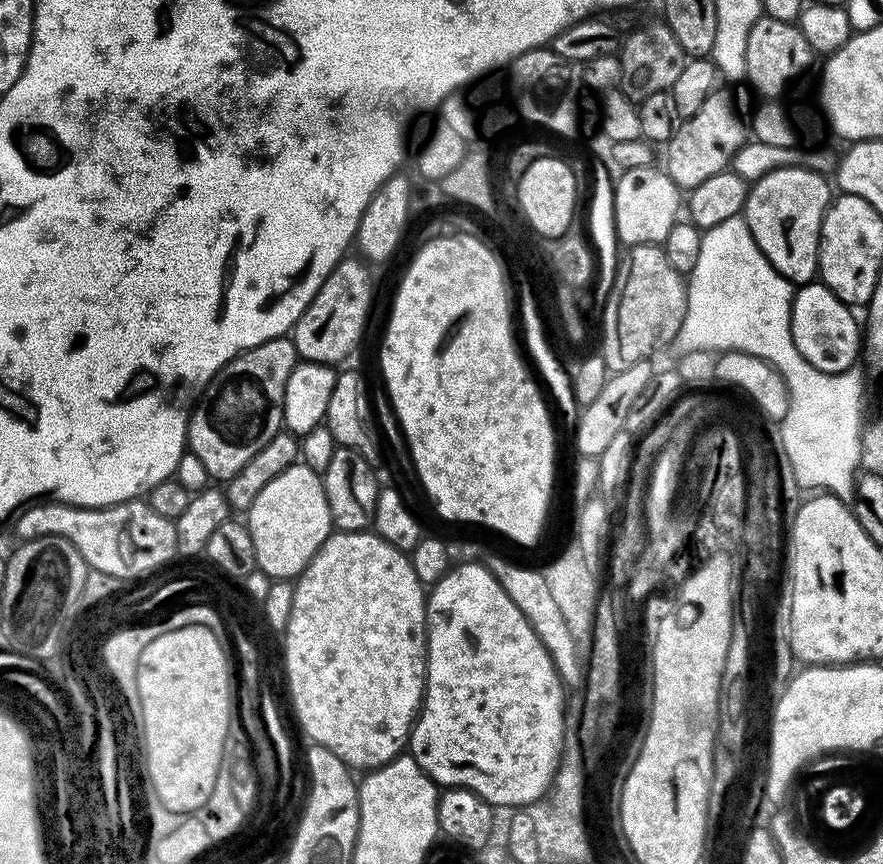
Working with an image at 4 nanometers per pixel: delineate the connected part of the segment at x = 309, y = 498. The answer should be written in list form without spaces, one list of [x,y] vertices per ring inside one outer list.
[[[303,462],[291,464],[274,482],[262,486],[262,494],[246,509],[246,530],[252,539],[256,568],[272,580],[292,580],[304,568],[334,531],[330,506],[326,502],[324,481]]]

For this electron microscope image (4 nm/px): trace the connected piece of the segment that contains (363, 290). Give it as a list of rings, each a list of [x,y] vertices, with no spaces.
[[[341,259],[336,269],[331,272],[322,282],[318,294],[306,306],[306,310],[298,318],[298,322],[292,327],[290,338],[296,347],[296,355],[301,361],[309,364],[326,364],[329,366],[340,366],[340,363],[355,350],[364,336],[364,327],[370,324],[370,313],[374,308],[374,297],[372,298],[372,276],[368,273],[369,265],[363,259],[356,260]]]

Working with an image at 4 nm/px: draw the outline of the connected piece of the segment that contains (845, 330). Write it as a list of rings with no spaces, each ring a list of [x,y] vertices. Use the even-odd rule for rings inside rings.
[[[822,282],[803,285],[795,293],[792,301],[792,337],[794,346],[818,370],[833,374],[841,371],[842,364],[832,360],[832,348],[840,344],[840,336],[848,340],[856,332],[856,320],[852,317],[853,309],[843,304]]]

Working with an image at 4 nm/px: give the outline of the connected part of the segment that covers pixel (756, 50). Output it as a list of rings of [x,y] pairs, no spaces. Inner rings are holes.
[[[761,15],[760,19],[754,22],[754,26],[750,26],[750,34],[746,38],[744,80],[760,98],[778,98],[778,90],[782,90],[786,82],[794,82],[799,72],[812,59],[814,53],[810,42],[806,42],[802,30],[795,23]]]

